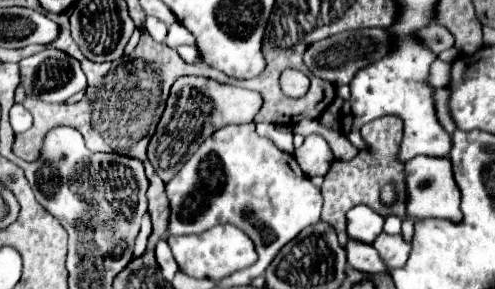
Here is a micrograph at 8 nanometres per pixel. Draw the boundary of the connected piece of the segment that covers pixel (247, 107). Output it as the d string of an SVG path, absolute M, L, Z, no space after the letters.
M202 76L178 78L170 90L164 116L160 118L158 128L148 144L148 160L152 162L156 174L164 182L168 182L174 174L180 172L184 162L190 160L190 156L208 136L212 136L218 128L228 124L252 122L260 108L262 108L262 94L254 90L218 84L216 80L206 80Z

